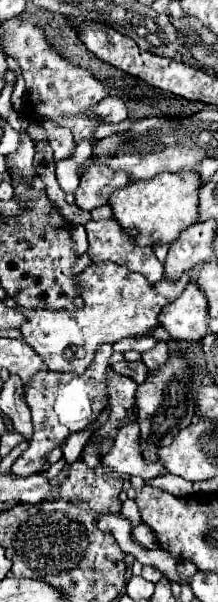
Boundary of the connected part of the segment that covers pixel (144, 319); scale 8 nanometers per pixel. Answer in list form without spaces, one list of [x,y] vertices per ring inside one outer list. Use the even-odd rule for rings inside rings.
[[[104,262],[90,264],[82,274],[78,274],[78,286],[82,290],[84,306],[76,312],[68,310],[46,310],[46,308],[24,308],[16,306],[26,322],[20,326],[22,340],[32,346],[32,350],[44,360],[52,372],[74,372],[82,374],[84,368],[92,362],[96,348],[104,342],[114,344],[122,338],[144,336],[158,326],[160,310],[176,300],[184,290],[184,284],[190,282],[190,276],[184,274],[178,282],[160,280],[150,284],[144,276],[130,272],[128,268]]]

